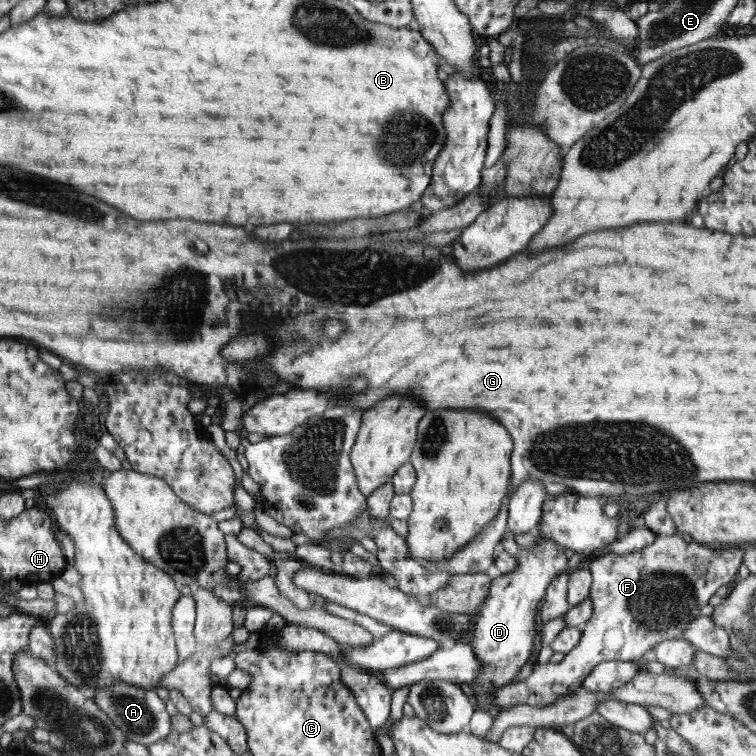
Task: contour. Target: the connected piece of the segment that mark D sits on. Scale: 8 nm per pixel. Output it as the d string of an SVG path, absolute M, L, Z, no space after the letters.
M540 536L536 546L532 550L518 548L518 568L510 574L501 574L492 580L488 596L482 604L480 616L475 618L473 631L468 641L480 658L482 671L476 677L474 685L474 698L476 706L482 712L492 712L500 709L494 703L492 690L498 690L514 680L514 676L520 672L520 668L532 658L536 652L536 640L538 638L538 622L536 612L540 606L540 600L545 598L544 592L549 588L550 582L560 573L568 570L568 562L564 558L564 548L558 546L552 540L542 539Z

